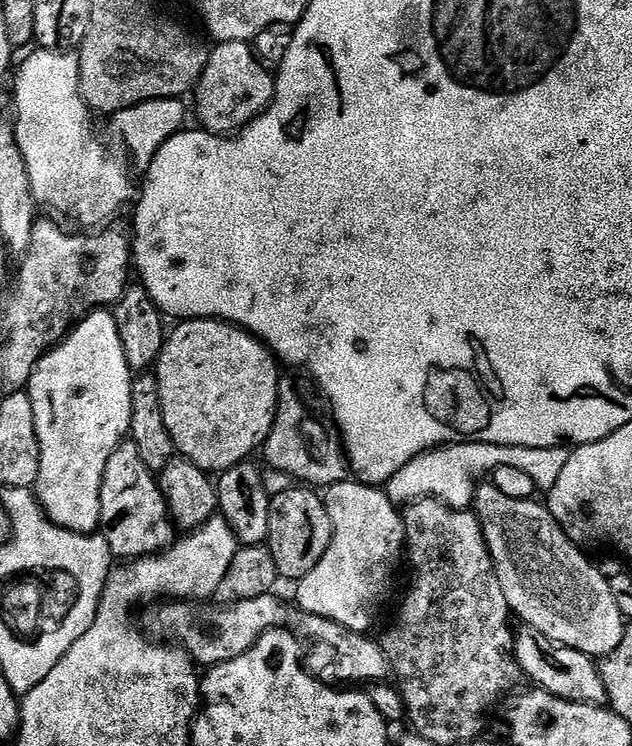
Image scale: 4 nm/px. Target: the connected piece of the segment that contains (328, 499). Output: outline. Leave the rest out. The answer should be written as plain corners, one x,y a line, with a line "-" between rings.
352,478
342,481
341,484
329,486
323,493
322,499
330,514
332,541
326,554
322,554
322,562
318,562
318,566
314,566
314,570
310,570
310,574
303,576
295,585
297,600
295,603
299,611
306,612
310,616
333,620
355,632
371,633
372,623
376,620
376,611
379,610
380,603
388,592
388,579
392,576
392,567
395,566
399,556
401,559
406,548
401,509
393,504
387,491
371,484
357,482

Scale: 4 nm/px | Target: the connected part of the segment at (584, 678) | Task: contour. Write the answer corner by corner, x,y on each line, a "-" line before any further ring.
527,626
521,627
514,636
516,661
520,663
520,671
533,681
535,687
554,694
563,700
586,702
587,704
604,704
607,701
606,686
600,677
600,669
593,657
582,654
570,646
562,646
540,632

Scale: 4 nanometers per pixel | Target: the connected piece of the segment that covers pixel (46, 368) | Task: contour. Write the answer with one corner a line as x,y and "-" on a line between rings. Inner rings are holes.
97,310
85,316
52,351
36,363
34,374
26,385
30,402
34,402
34,426
38,426
40,443
38,482
34,491
49,520
60,528
92,534
100,527
102,474
110,454
118,450
130,433
133,375
122,350
122,338
118,338
115,315
108,310

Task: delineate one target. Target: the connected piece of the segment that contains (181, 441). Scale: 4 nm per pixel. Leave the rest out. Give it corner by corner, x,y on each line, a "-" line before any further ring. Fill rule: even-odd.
185,320
175,325
177,328
167,333
162,354
156,360
154,365
154,375
158,382
158,390
162,394
162,418
166,418
166,430
170,430
170,438
174,442
177,453
183,459
194,462
202,471
209,474
219,474
236,464
242,463
243,460
249,459
253,454
252,451
263,449
264,442
267,440
270,430
274,426
276,417
276,407
280,397
280,373
281,365
267,344
257,340
251,332
245,332
243,328
236,327
235,324
228,323
227,320

